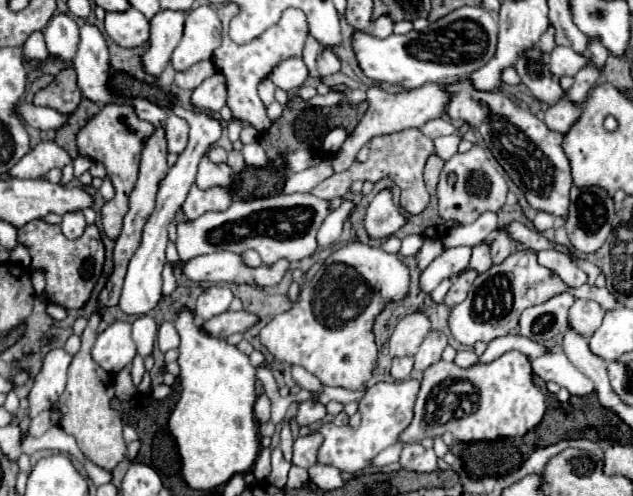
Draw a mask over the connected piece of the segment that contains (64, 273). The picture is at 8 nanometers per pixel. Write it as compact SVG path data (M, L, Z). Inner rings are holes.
M44 221L28 223L18 229L18 243L24 245L30 255L30 271L44 271L46 277L46 299L50 303L58 303L66 309L82 307L94 289L104 265L104 245L100 239L100 231L96 225L88 225L84 235L78 239L66 239L60 231L60 225L48 225ZM40 223L40 225L38 225Z

